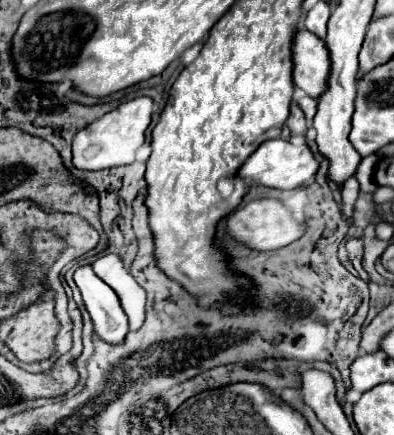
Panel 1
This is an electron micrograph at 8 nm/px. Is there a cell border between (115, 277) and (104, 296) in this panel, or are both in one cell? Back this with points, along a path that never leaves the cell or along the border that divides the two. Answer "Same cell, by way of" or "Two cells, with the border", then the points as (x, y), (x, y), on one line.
Two cells, with the border (92, 265), (93, 272), (107, 286), (110, 286), (119, 297), (121, 306), (128, 318), (130, 331)

